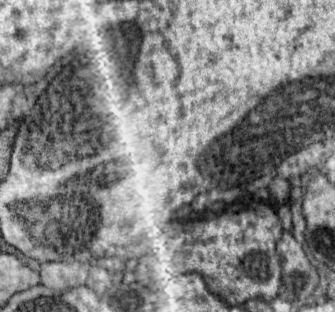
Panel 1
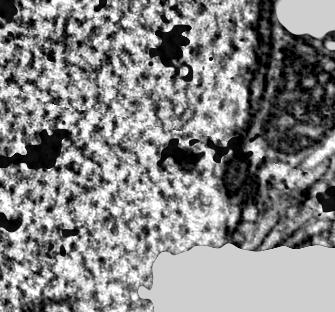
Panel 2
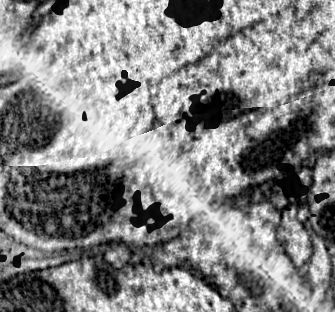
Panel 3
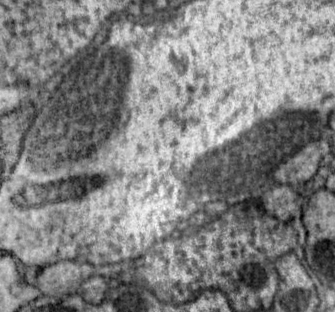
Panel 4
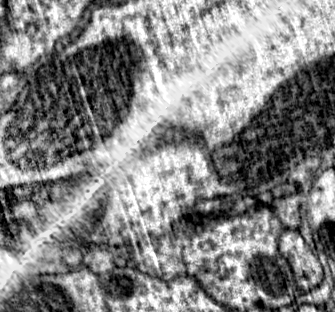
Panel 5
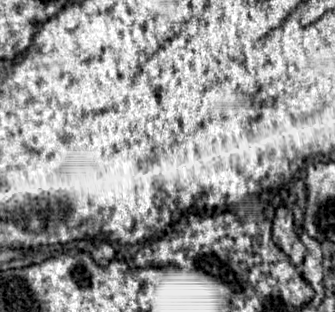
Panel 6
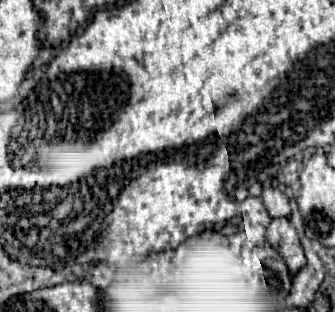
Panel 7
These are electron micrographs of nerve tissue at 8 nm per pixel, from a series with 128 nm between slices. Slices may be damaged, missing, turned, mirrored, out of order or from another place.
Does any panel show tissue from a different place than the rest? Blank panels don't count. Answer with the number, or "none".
2

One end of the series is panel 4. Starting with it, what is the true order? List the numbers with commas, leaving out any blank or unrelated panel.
4, 1, 5, 7, 3, 6

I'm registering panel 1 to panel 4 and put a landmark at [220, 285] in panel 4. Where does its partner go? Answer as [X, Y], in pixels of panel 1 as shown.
[220, 271]

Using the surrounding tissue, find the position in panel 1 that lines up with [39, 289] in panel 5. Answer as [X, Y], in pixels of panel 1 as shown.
[37, 303]

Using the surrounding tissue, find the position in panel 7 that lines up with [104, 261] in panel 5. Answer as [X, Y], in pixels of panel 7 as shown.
[104, 282]

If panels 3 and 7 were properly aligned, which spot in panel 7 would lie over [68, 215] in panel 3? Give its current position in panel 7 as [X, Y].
[52, 232]

